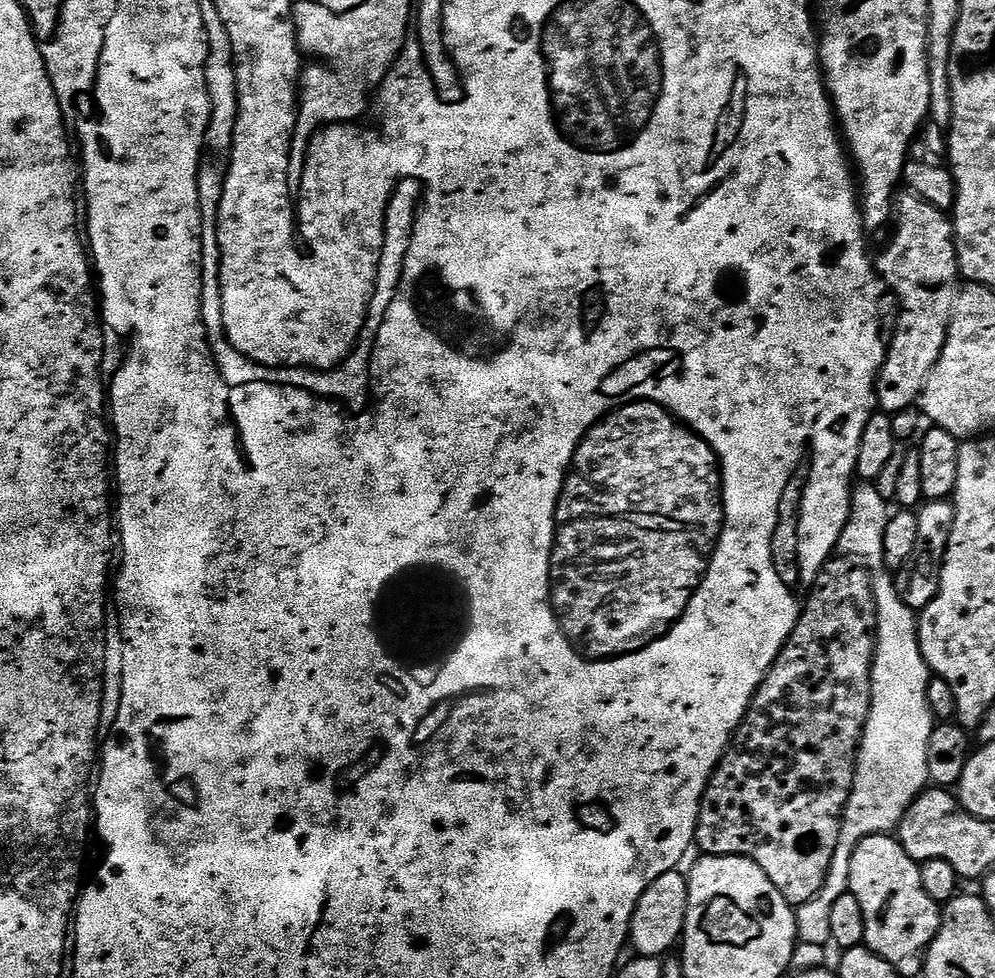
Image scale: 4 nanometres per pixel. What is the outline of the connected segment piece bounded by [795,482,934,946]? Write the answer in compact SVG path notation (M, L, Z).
M860 482L852 489L852 501L848 511L848 521L840 535L838 552L841 557L851 558L867 568L872 578L872 593L876 603L876 653L872 656L872 705L868 711L868 721L860 739L860 750L856 754L856 773L854 786L844 808L844 820L840 824L838 846L834 850L834 858L830 862L830 870L826 874L826 882L822 890L810 902L799 905L796 913L796 935L799 943L810 946L828 946L830 938L830 906L834 906L837 898L848 891L850 878L850 858L867 836L882 836L892 834L900 827L900 822L906 810L929 787L930 781L926 770L926 746L930 746L930 734L934 727L934 717L926 690L930 679L930 669L920 653L918 642L917 613L902 598L898 598L896 582L891 571L885 570L882 538L886 538L886 522L890 515L889 501L878 494L875 483Z

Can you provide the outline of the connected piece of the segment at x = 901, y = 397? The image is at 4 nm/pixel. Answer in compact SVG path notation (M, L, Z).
M911 194L901 195L894 204L894 225L896 233L888 244L888 249L875 261L874 267L879 279L892 287L896 300L900 303L900 321L896 333L890 336L884 353L884 365L876 376L876 404L879 411L901 412L913 407L920 399L930 370L942 354L948 337L948 327L952 321L952 303L958 295L958 269L956 267L956 230L949 213L936 208L930 202Z

